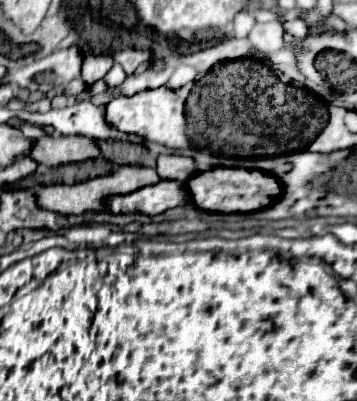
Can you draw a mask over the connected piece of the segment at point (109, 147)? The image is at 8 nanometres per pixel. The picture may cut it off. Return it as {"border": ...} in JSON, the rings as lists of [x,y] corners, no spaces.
{"border":[[[97,140],[97,146],[105,160],[113,164],[133,164],[133,166],[155,166],[155,158],[147,152],[145,146],[119,140]]]}

